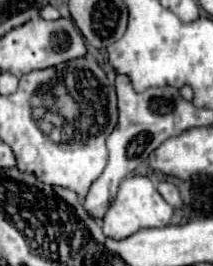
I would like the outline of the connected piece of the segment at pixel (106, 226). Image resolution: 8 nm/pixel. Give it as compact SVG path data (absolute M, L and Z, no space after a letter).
M127 177L117 191L115 201L103 215L103 233L111 239L125 239L143 227L165 227L171 223L175 209L159 195L149 177Z

